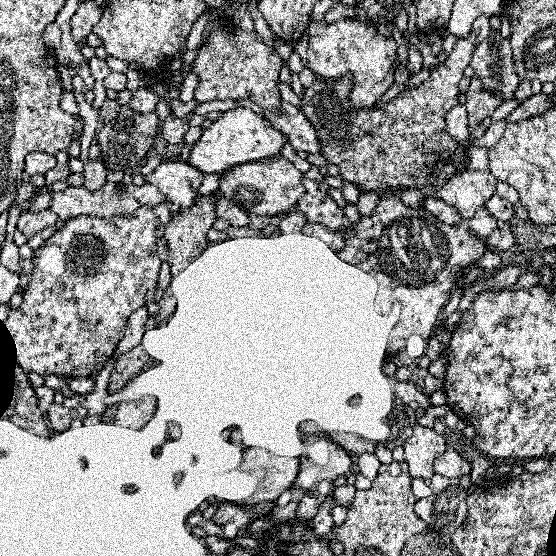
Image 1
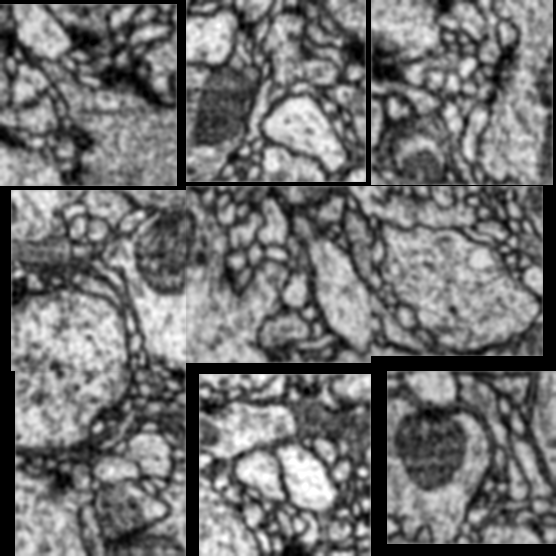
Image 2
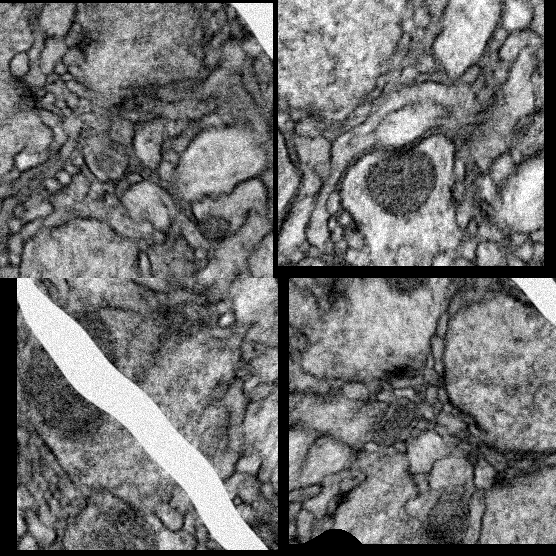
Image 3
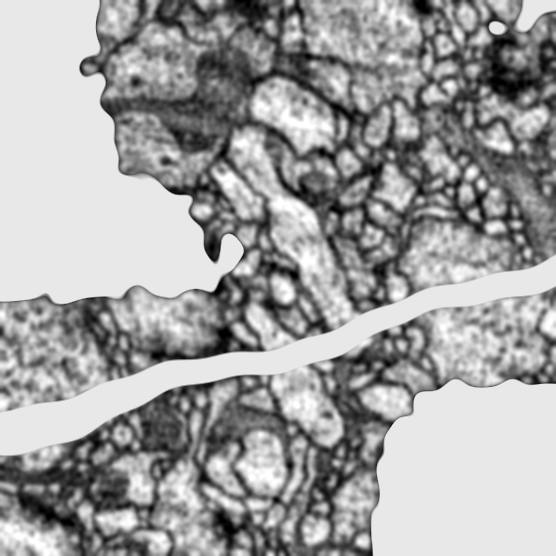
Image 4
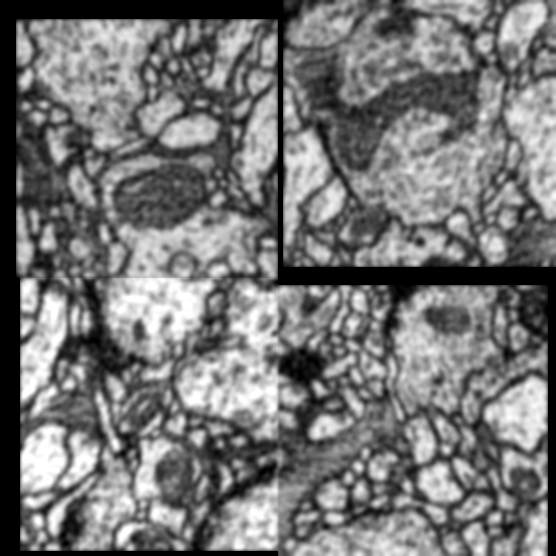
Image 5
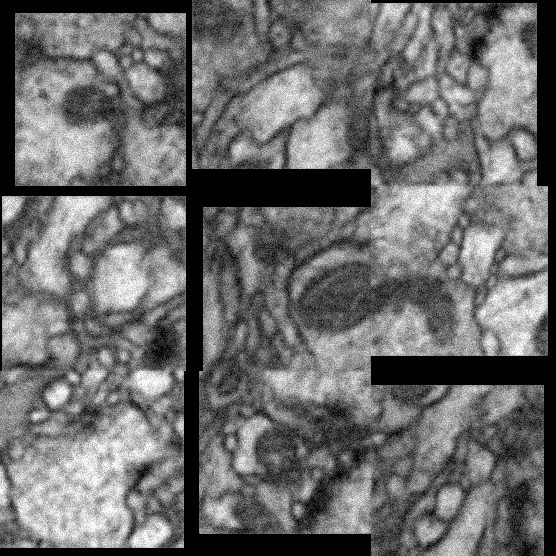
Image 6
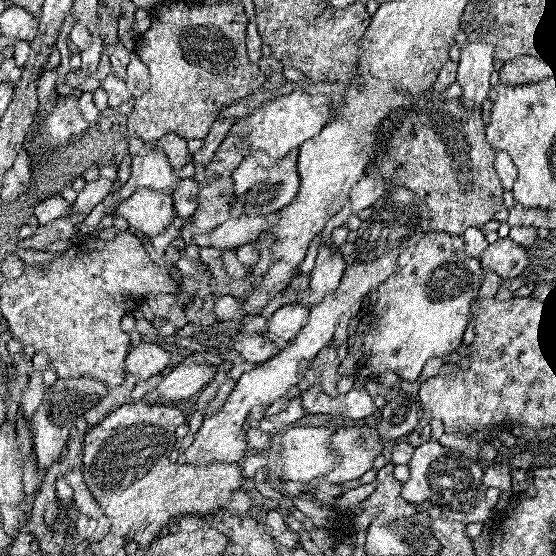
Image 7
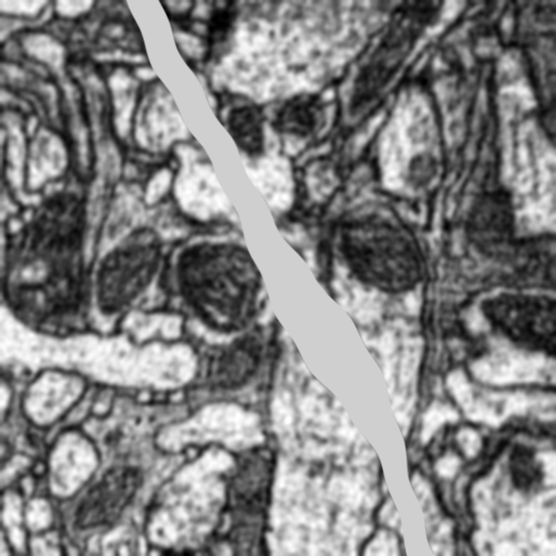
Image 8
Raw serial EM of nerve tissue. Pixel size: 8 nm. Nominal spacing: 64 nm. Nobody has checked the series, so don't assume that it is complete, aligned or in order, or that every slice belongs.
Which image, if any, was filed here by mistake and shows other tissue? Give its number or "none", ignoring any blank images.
8

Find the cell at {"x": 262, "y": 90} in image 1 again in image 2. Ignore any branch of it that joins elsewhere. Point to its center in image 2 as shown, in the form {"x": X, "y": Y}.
{"x": 282, "y": 43}

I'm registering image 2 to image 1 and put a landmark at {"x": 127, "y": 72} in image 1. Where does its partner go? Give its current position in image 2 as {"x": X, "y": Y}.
{"x": 417, "y": 60}

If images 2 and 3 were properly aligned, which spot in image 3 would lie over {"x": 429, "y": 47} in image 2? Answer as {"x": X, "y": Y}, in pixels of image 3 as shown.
{"x": 89, "y": 79}

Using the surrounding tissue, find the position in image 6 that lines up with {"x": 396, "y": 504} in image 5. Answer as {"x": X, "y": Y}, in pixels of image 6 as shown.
{"x": 110, "y": 399}

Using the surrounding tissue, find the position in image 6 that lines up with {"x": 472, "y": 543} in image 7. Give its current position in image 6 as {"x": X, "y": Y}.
{"x": 297, "y": 522}

